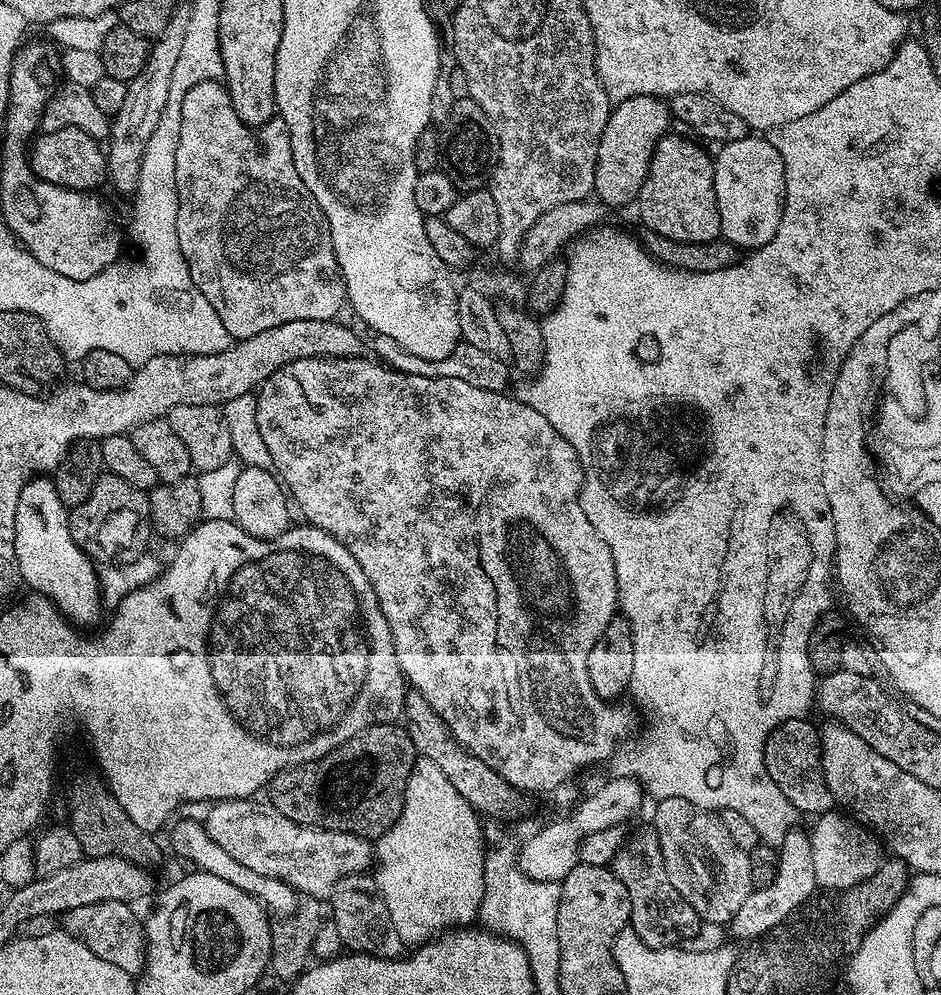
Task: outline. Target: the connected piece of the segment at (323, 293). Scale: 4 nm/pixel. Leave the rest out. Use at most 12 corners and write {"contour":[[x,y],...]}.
{"contour":[[178,104],[178,246],[236,340],[345,307],[286,122]]}

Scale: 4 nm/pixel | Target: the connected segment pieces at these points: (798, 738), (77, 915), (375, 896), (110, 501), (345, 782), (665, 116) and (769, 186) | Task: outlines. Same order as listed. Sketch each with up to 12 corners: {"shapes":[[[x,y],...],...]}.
{"shapes":[[[808,718],[766,738],[764,761],[797,813],[833,811]],[[115,900],[63,913],[62,928],[136,978],[144,924]],[[355,872],[330,897],[349,953],[398,960],[406,945],[371,875]],[[109,471],[69,511],[70,538],[100,566],[154,540],[148,492]],[[375,724],[268,783],[278,814],[375,842],[417,759]],[[661,97],[619,101],[598,142],[595,199],[635,205],[669,131]],[[763,135],[714,156],[720,236],[741,250],[778,234],[782,154]]]}

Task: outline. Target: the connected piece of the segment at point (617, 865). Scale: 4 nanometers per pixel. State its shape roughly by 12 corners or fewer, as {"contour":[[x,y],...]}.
{"contour":[[655,827],[625,839],[613,872],[630,927],[651,948],[683,945],[700,915],[674,890]]}

